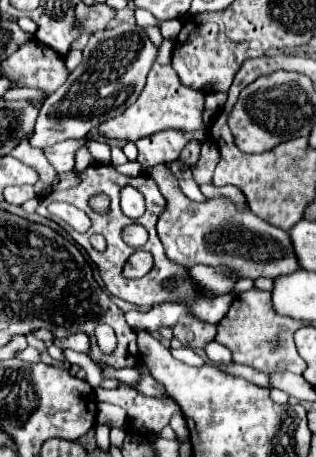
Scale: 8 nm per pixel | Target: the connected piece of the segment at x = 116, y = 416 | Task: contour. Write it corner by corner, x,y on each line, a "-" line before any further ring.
100,404
98,406
98,424
104,424
104,422
110,422
112,426
116,428
124,428
126,422
128,422
128,416
122,408
118,406
112,406
112,404

